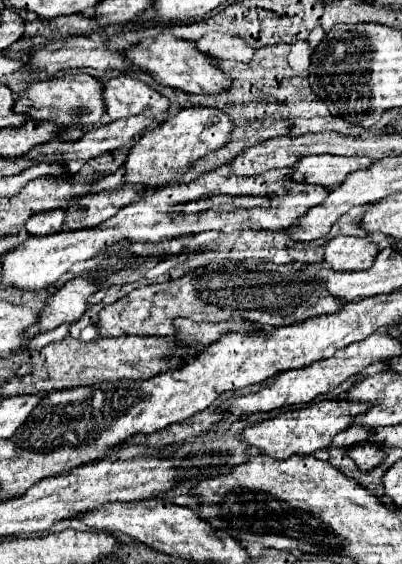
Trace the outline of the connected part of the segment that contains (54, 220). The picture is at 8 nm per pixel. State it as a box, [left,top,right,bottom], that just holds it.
[25,209,65,235]

